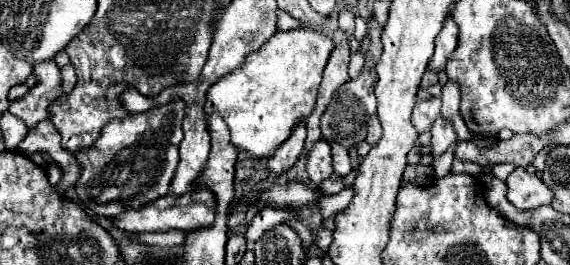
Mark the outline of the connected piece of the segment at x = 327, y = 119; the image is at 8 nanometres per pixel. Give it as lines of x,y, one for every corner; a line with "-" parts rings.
370,17
368,21
368,29
370,29
370,49
366,51
366,61
364,67
360,71
360,75
356,79
346,81
332,97
328,109
322,115
322,135
324,139
332,141
340,141
344,147
348,145
356,145
360,141
360,133
362,129
366,129
366,119
372,117
376,113
376,95
374,95
374,85
376,85
376,63
382,55
382,43
380,43
380,33
382,27

